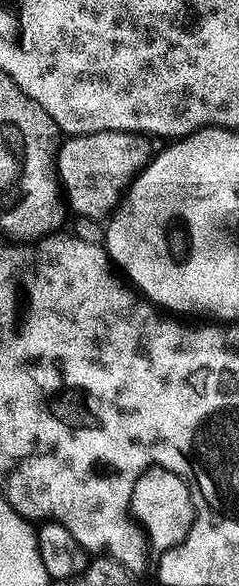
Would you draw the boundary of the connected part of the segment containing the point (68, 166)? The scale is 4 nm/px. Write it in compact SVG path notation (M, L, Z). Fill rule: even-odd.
M104 131L90 135L71 135L57 149L57 178L63 188L67 207L74 216L86 215L92 219L104 220L117 210L124 194L134 179L155 154L154 140L145 133L136 131Z

